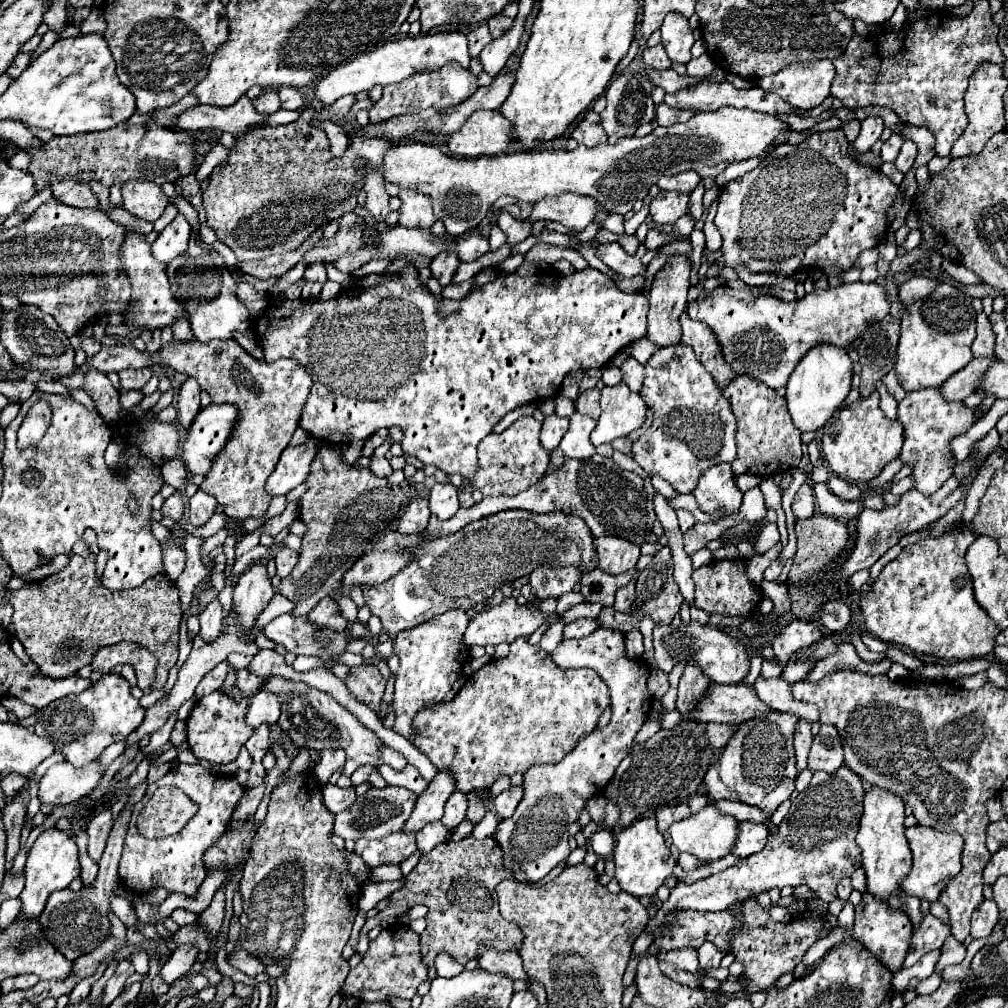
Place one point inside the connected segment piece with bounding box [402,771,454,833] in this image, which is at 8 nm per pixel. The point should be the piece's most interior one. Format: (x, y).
(430, 805)

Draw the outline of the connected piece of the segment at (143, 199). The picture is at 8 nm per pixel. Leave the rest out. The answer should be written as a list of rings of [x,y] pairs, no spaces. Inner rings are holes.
[[[128,181],[122,185],[124,209],[140,219],[156,221],[170,199],[164,195],[160,185],[152,185],[152,181]]]

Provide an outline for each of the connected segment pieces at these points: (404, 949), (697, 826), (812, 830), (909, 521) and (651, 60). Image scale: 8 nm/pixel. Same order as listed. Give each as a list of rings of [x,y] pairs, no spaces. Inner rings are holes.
[[[406,925],[386,927],[370,941],[362,961],[350,969],[346,983],[340,991],[342,997],[356,997],[360,1001],[390,1001],[390,999],[412,999],[418,985],[428,977],[426,965],[420,955],[420,935]]]
[[[708,803],[698,813],[672,823],[670,837],[672,837],[672,843],[678,847],[678,851],[688,851],[702,861],[716,861],[728,855],[732,845],[736,843],[736,837],[738,837],[736,827],[738,827],[738,821],[732,821],[732,817],[724,817],[724,813],[716,813],[714,805]]]
[[[842,765],[836,773],[814,773],[810,785],[794,799],[796,805],[792,805],[784,817],[780,833],[776,837],[770,837],[760,853],[746,857],[738,865],[692,885],[678,881],[670,891],[670,899],[646,925],[646,931],[654,935],[656,925],[664,921],[666,913],[672,913],[676,909],[724,911],[734,901],[746,899],[750,893],[758,895],[762,891],[770,891],[772,887],[782,889],[786,885],[808,885],[822,901],[834,901],[838,897],[838,881],[844,875],[852,875],[860,867],[860,847],[856,845],[854,837],[860,823],[864,793],[866,791],[862,787],[862,779],[846,765]]]
[[[960,485],[954,493],[950,493],[940,505],[932,505],[928,497],[924,497],[922,493],[918,493],[916,489],[908,491],[906,495],[902,495],[900,503],[896,507],[886,507],[882,511],[872,511],[872,509],[864,509],[860,513],[860,519],[858,519],[858,537],[856,537],[856,545],[854,545],[854,551],[852,555],[848,557],[848,561],[844,563],[844,569],[832,577],[832,581],[840,583],[844,579],[850,579],[852,573],[860,571],[860,569],[870,569],[892,545],[896,545],[904,535],[912,533],[912,531],[918,531],[930,523],[934,523],[936,519],[944,517],[952,507],[958,505],[958,501],[962,499],[962,493],[964,493],[964,485]]]
[[[662,43],[646,49],[642,57],[644,57],[644,65],[650,69],[670,69],[670,57],[666,55],[666,49]]]

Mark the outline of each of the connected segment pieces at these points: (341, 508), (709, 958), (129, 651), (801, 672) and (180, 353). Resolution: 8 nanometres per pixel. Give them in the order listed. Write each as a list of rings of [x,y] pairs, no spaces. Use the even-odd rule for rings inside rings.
[[[323,446],[312,461],[310,475],[306,479],[308,491],[300,497],[300,519],[306,525],[306,533],[302,535],[302,549],[300,549],[300,559],[294,567],[294,571],[282,579],[278,593],[286,595],[296,603],[292,615],[306,615],[314,605],[324,599],[326,595],[332,593],[332,589],[338,587],[342,575],[364,555],[366,551],[372,551],[376,543],[382,537],[394,529],[396,517],[400,517],[402,501],[404,501],[404,491],[398,485],[390,485],[386,477],[376,477],[368,467],[364,469],[354,469],[352,465],[346,465],[340,459],[341,448],[339,446]]]
[[[704,943],[700,949],[698,949],[698,957],[700,957],[700,967],[718,967],[724,953],[720,953],[714,945],[708,945]]]
[[[116,643],[116,645],[108,645],[102,647],[96,655],[92,665],[92,671],[98,671],[100,675],[110,673],[112,669],[116,669],[116,665],[132,665],[136,669],[136,677],[138,677],[138,687],[140,689],[148,689],[152,687],[152,681],[156,679],[156,657],[152,657],[152,653],[148,653],[148,649],[136,645],[136,643]]]
[[[804,661],[804,663],[790,662],[781,673],[781,677],[790,684],[796,681],[804,681],[806,680],[806,675],[808,675],[815,663],[816,661]]]
[[[172,339],[166,347],[162,345],[156,353],[138,351],[136,347],[128,347],[128,345],[102,347],[90,361],[86,361],[82,367],[76,367],[76,369],[100,369],[102,373],[110,373],[110,371],[118,373],[118,371],[130,369],[130,367],[142,369],[142,367],[154,367],[154,365],[168,365],[178,373],[186,373],[186,375],[198,379],[200,389],[208,391],[212,403],[236,405],[238,419],[236,419],[236,425],[232,429],[232,437],[226,441],[222,453],[218,453],[216,459],[212,461],[212,467],[210,467],[208,475],[204,477],[204,483],[200,485],[200,489],[210,493],[212,497],[216,497],[216,501],[224,507],[224,513],[228,517],[236,517],[236,519],[246,519],[246,517],[260,519],[260,517],[264,517],[264,513],[268,511],[270,499],[272,499],[264,485],[266,485],[268,475],[274,471],[282,451],[286,449],[286,445],[290,443],[290,439],[298,427],[302,407],[306,403],[306,397],[308,397],[310,385],[312,385],[310,375],[294,359],[278,359],[274,363],[260,361],[260,359],[252,357],[250,353],[246,353],[234,339],[208,341],[208,345],[204,345],[202,341],[196,341],[196,339],[190,339],[190,341],[174,341]]]

